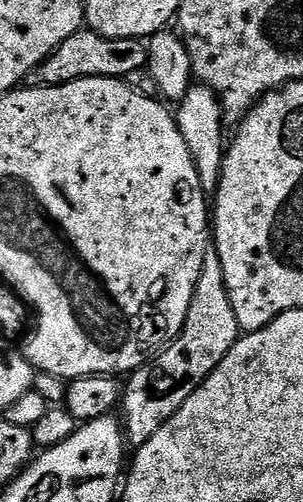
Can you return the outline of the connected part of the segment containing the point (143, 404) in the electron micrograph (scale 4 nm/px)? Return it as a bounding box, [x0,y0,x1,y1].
[119,248,241,448]

